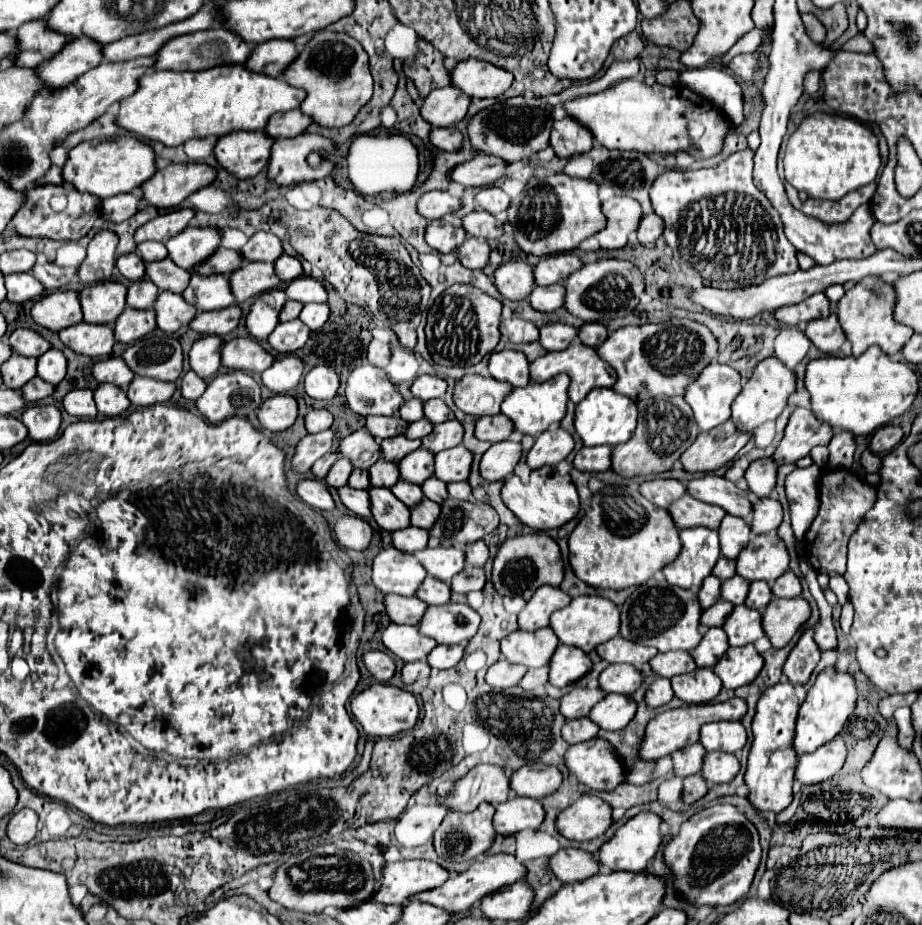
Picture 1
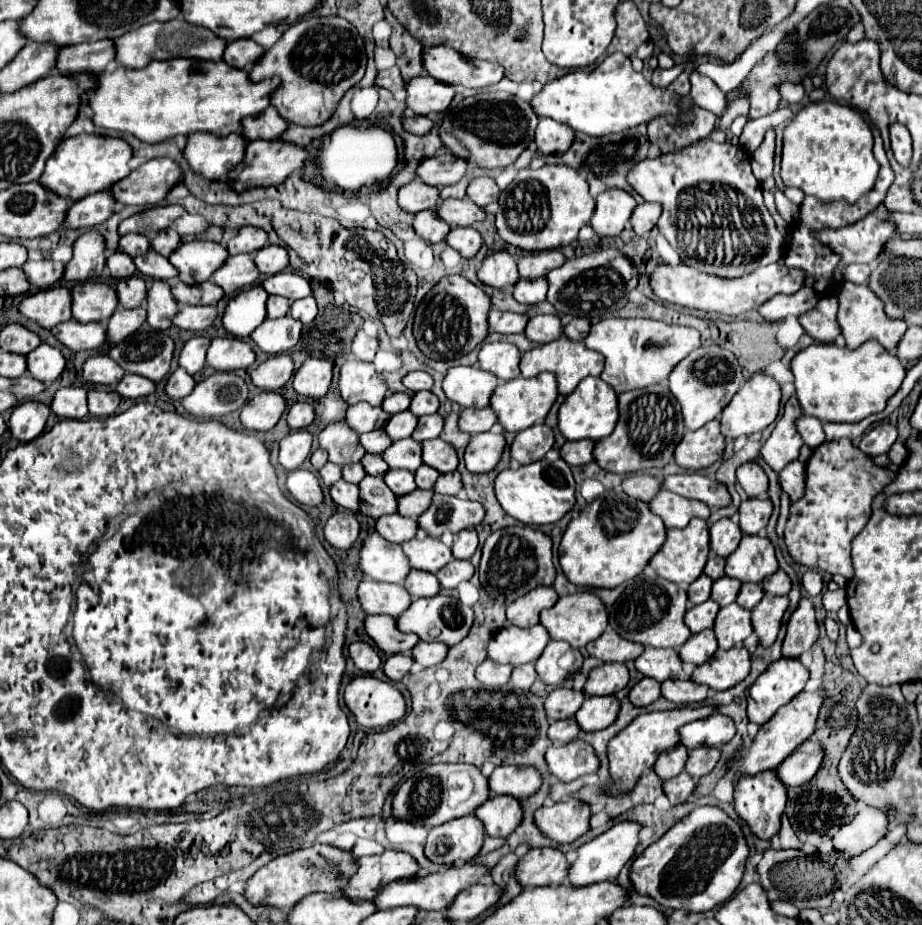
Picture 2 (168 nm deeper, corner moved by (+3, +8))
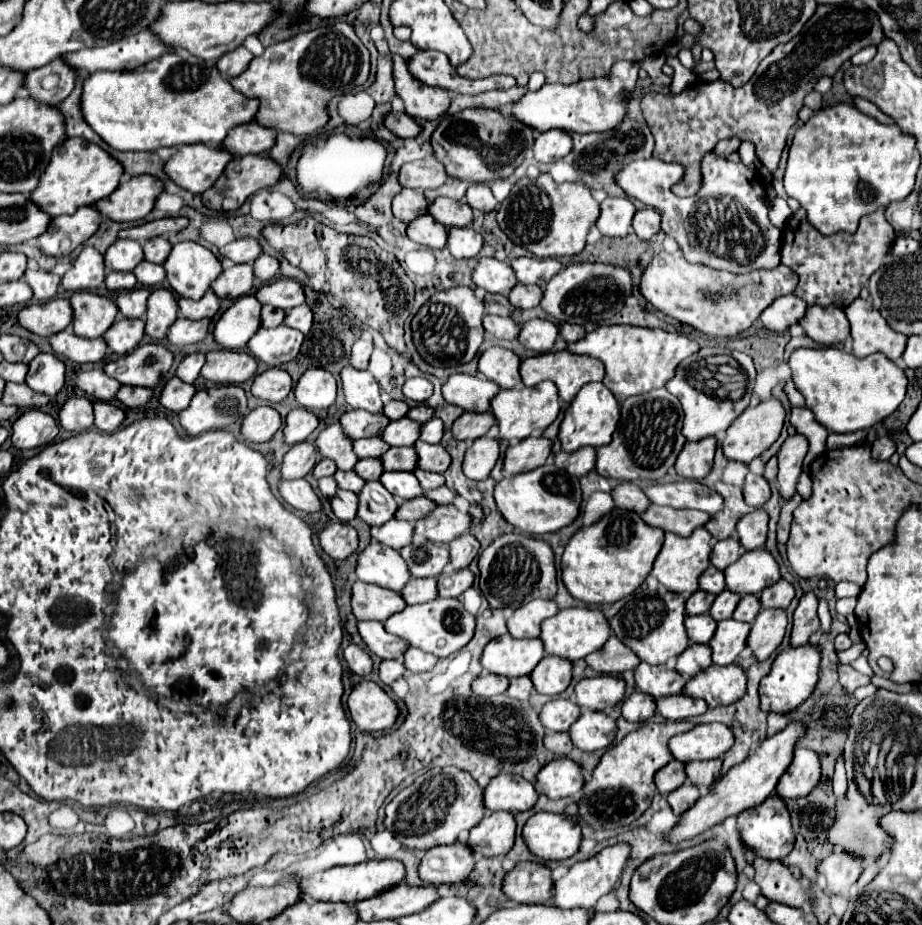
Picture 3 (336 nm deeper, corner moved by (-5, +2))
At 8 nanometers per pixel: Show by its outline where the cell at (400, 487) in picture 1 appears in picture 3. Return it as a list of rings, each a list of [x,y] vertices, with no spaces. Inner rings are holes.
[[[384,472],[380,476],[380,482],[398,500],[410,500],[410,498],[418,498],[424,494],[412,472]]]

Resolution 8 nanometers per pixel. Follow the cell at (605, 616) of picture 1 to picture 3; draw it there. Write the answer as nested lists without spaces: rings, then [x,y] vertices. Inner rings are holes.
[[[586,606],[564,608],[556,616],[542,622],[540,638],[544,640],[546,654],[562,656],[562,658],[568,658],[574,662],[604,646],[604,642],[610,638],[610,624],[608,624],[606,616],[596,608],[586,608]]]

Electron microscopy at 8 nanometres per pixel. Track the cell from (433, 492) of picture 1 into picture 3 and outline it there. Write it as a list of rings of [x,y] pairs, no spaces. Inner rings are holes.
[[[416,470],[414,474],[416,474],[416,478],[418,478],[420,486],[424,488],[424,492],[428,492],[428,490],[434,490],[434,488],[440,488],[440,486],[444,486],[444,476],[442,476],[442,474],[424,472],[424,470]]]

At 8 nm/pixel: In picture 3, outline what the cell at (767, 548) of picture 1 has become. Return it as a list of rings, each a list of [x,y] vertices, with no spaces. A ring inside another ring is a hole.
[[[746,550],[724,570],[726,588],[736,594],[760,594],[780,580],[780,570],[768,550]]]

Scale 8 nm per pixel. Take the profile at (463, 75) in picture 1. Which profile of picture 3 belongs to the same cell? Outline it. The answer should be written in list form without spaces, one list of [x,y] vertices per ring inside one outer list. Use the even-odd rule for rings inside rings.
[[[422,50],[416,56],[410,58],[408,62],[410,74],[428,84],[428,86],[438,86],[450,92],[458,94],[480,94],[488,90],[508,90],[516,84],[512,76],[488,76],[488,78],[462,78],[452,64],[448,64],[448,56],[436,50]]]

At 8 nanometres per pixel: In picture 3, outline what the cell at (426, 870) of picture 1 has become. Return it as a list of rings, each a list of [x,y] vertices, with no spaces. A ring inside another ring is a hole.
[[[366,860],[354,866],[334,866],[330,870],[304,876],[300,884],[302,890],[316,900],[356,902],[356,900],[366,900],[368,896],[376,896],[376,892],[384,892],[384,888],[394,888],[404,878],[406,878],[406,868],[400,860]]]

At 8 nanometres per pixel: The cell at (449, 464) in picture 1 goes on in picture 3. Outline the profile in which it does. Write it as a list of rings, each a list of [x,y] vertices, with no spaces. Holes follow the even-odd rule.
[[[418,440],[414,444],[416,452],[418,452],[418,468],[420,470],[428,470],[428,472],[446,472],[448,464],[452,462],[452,456],[448,450],[444,450],[440,444],[432,446],[432,444],[426,444],[422,440]]]

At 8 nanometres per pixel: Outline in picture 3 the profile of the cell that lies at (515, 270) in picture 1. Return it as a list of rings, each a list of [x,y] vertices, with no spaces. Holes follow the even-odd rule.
[[[480,258],[478,266],[472,272],[472,280],[478,288],[494,294],[508,294],[518,284],[512,266],[496,258]]]

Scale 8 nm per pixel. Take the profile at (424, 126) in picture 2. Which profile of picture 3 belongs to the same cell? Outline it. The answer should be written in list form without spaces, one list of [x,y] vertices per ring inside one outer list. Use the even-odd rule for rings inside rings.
[[[390,112],[384,120],[384,124],[400,138],[416,138],[422,134],[422,124],[416,122],[414,118],[410,118],[408,114],[398,114],[398,112]]]

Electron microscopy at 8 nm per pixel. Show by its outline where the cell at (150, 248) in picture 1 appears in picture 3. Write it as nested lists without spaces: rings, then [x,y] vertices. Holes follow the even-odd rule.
[[[116,240],[104,254],[106,268],[120,272],[132,272],[136,264],[140,264],[142,260],[144,260],[142,246],[136,240]]]

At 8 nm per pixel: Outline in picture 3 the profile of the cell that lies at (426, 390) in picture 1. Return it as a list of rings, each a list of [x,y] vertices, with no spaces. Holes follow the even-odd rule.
[[[410,378],[404,384],[404,396],[414,402],[426,402],[432,396],[432,382],[428,378]]]

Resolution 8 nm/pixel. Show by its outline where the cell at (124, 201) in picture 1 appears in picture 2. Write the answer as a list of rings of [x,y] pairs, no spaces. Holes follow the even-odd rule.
[[[100,192],[100,194],[92,194],[88,198],[82,198],[80,202],[74,202],[64,218],[64,226],[72,228],[72,230],[80,230],[80,228],[94,228],[100,222],[108,220],[112,216],[112,194]]]

